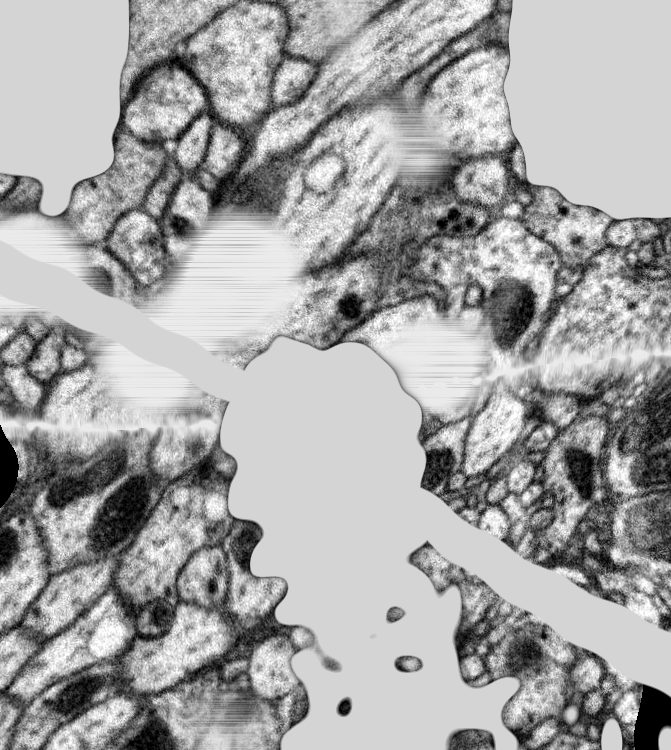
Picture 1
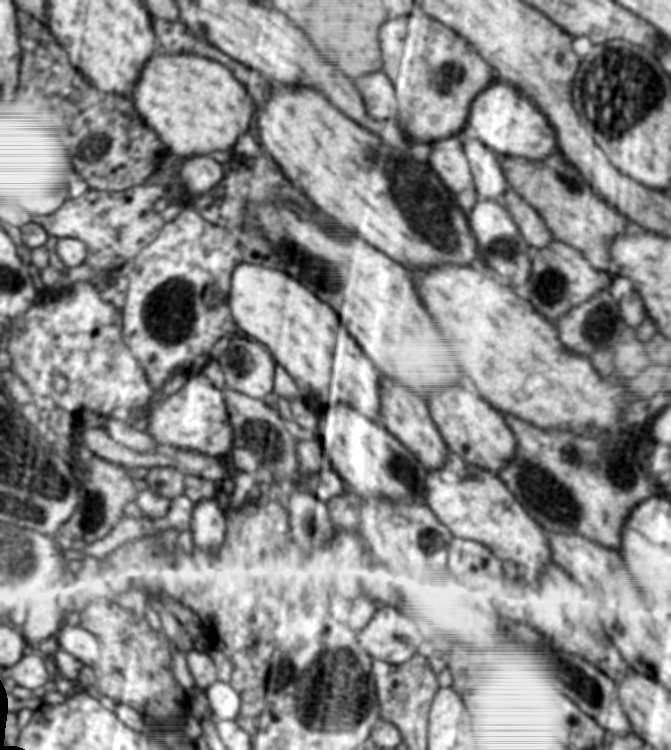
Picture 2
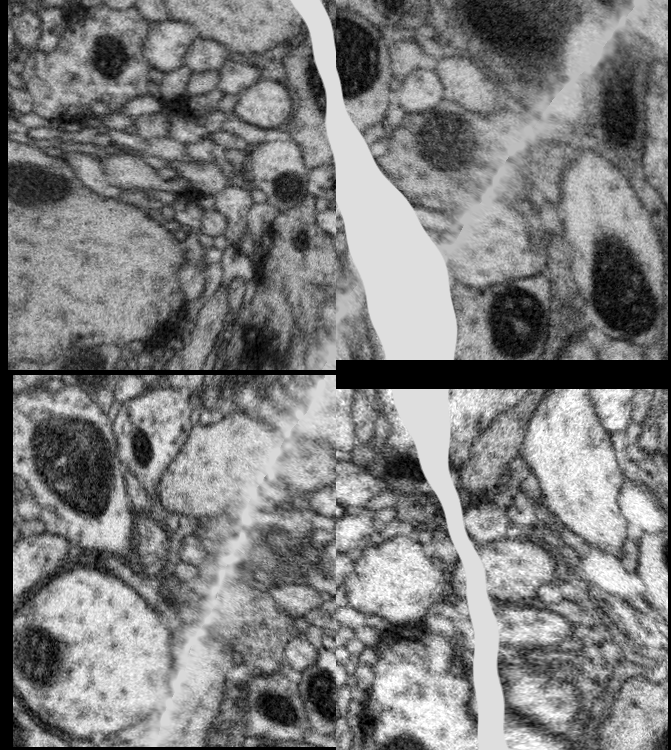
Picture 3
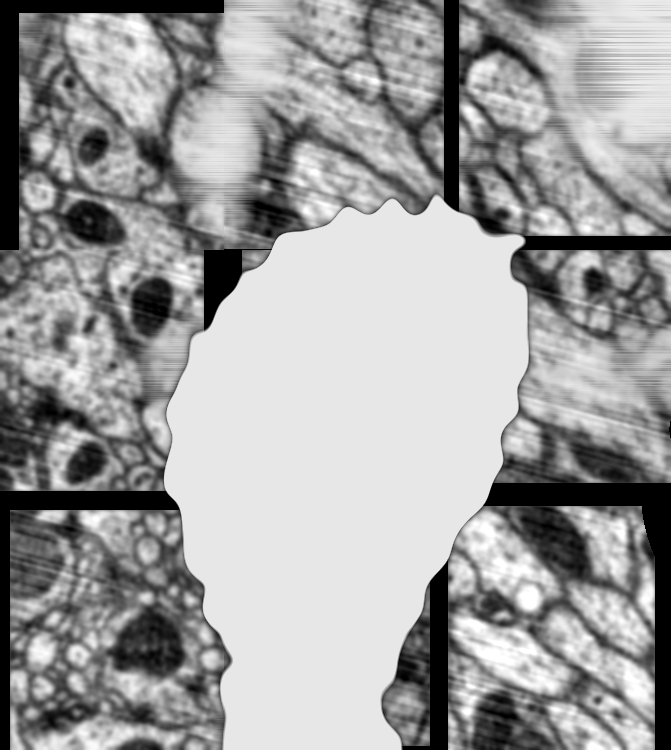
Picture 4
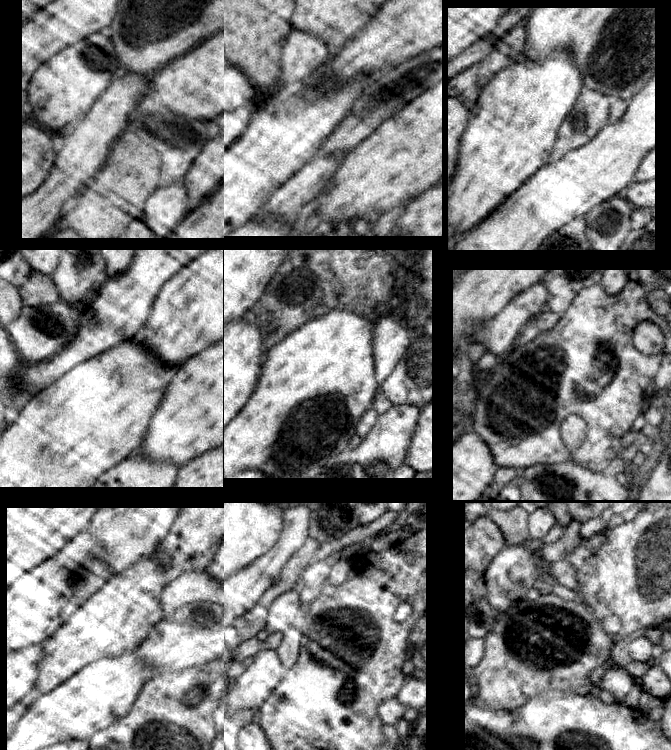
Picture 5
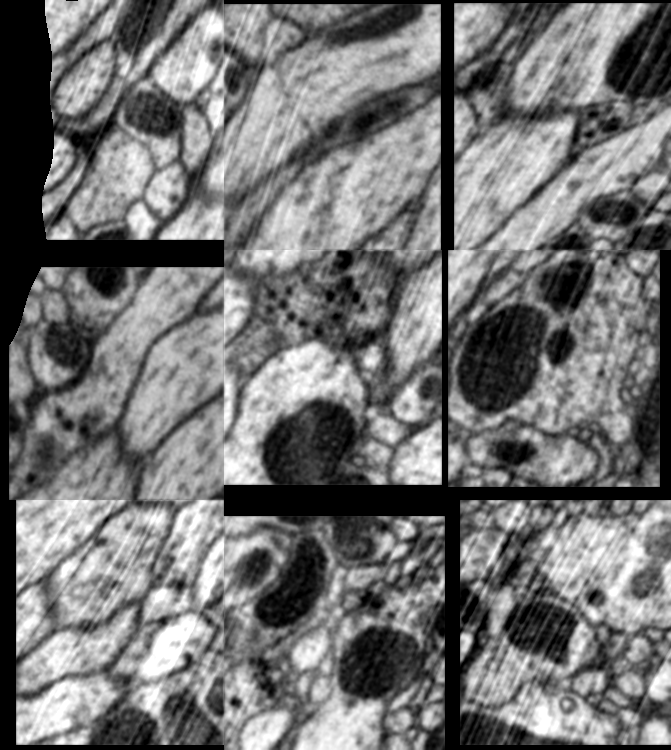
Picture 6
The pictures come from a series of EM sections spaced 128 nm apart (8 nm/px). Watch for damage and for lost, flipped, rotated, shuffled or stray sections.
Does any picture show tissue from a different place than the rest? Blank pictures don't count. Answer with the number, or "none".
3

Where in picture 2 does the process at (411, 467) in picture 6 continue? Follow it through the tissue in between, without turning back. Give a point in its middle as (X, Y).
(195, 417)

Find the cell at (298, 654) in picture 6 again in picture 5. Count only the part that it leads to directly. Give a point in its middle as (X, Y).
(284, 612)

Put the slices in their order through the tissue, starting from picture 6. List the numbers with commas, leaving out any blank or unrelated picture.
6, 5, 4, 1, 2

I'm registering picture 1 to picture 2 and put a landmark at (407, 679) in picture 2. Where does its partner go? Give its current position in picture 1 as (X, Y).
(260, 712)

